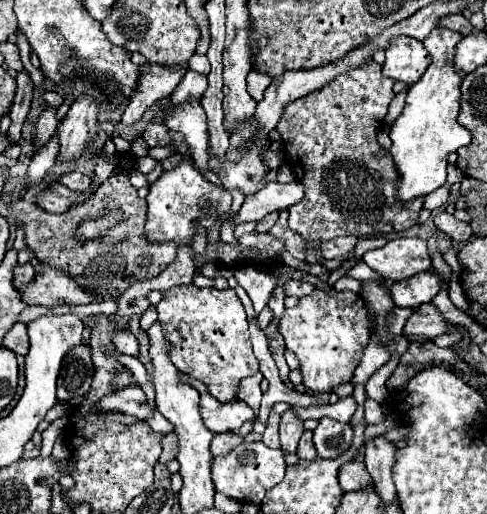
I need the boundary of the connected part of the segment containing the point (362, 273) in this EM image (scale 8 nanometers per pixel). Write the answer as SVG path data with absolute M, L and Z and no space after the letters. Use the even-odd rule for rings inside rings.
M358 261L352 269L348 269L344 275L348 275L348 277L354 277L354 279L358 279L358 281L366 281L366 279L380 279L380 275L376 275L372 269L368 269L366 265L364 265L364 261Z

